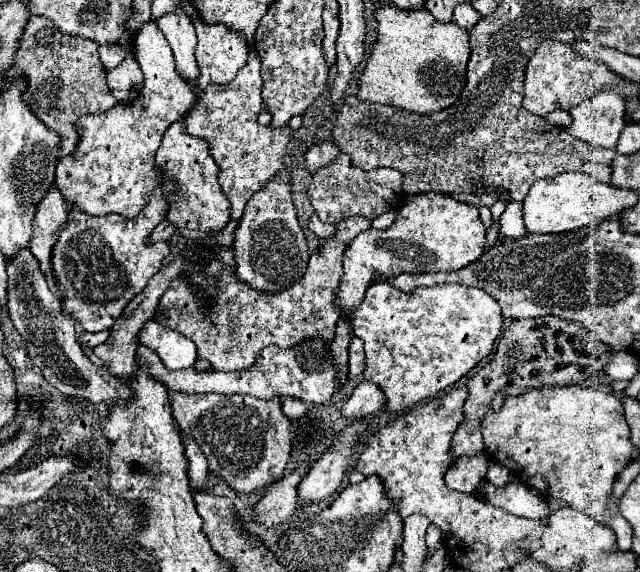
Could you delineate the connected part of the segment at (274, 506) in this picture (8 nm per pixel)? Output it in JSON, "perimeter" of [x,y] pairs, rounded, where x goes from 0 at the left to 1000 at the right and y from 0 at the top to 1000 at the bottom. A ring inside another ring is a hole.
{"perimeter":[[[488,808],[463,811],[459,825],[447,829],[441,839],[434,839],[419,853],[419,860],[400,881],[403,916],[422,923],[453,909],[456,899],[466,895],[466,846],[472,832],[484,822],[484,815]]]}

